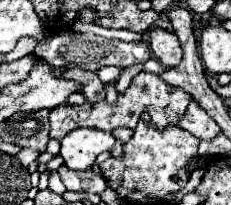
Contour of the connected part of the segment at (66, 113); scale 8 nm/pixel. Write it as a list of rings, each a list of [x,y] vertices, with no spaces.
[[[140,72],[132,84],[128,86],[128,90],[124,94],[118,96],[116,104],[108,104],[106,100],[102,102],[86,102],[80,106],[72,106],[72,104],[64,104],[64,106],[56,106],[50,110],[50,138],[52,140],[60,140],[64,138],[66,132],[76,130],[76,128],[98,128],[104,132],[112,132],[118,126],[128,126],[128,128],[136,128],[140,114],[148,112],[154,126],[156,128],[164,128],[164,126],[172,126],[178,124],[178,120],[182,118],[184,110],[188,108],[190,96],[184,94],[182,90],[176,90],[174,86],[168,86],[166,82],[160,82],[158,74],[148,74],[148,72]]]

